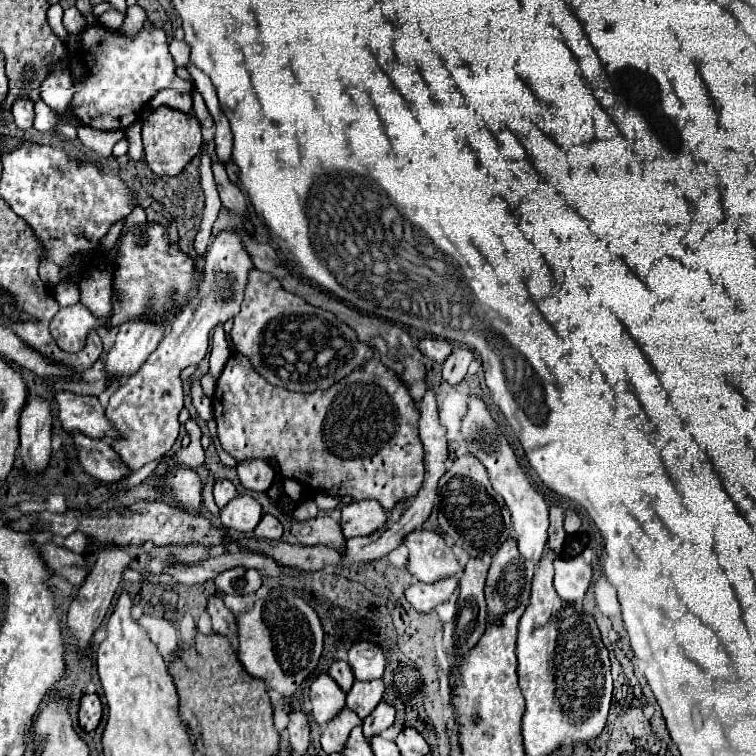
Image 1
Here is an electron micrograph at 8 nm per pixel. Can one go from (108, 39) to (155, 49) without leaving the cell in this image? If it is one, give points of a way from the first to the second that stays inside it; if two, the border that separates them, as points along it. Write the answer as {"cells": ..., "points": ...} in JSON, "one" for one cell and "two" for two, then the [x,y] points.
{"cells":"one","points":[[124,57],[151,55]]}

